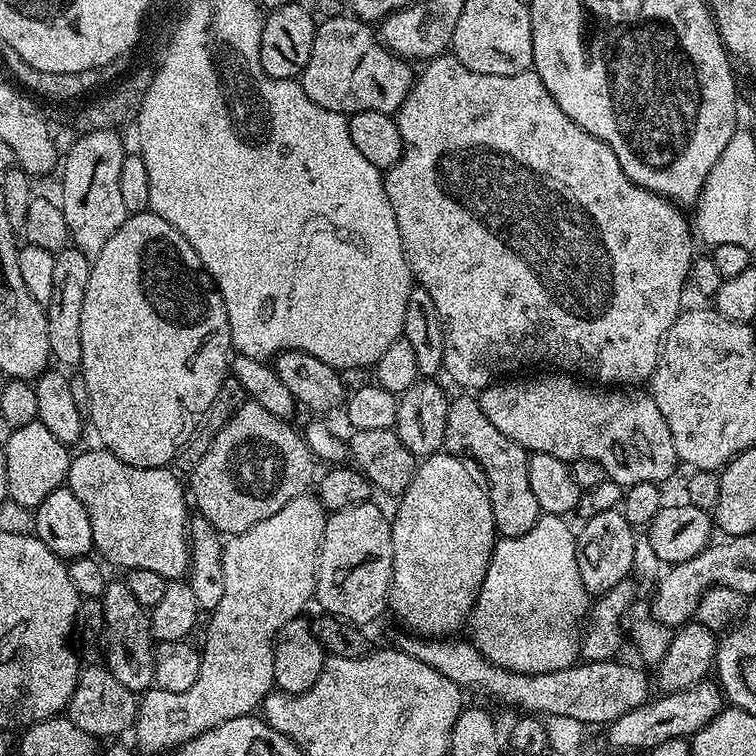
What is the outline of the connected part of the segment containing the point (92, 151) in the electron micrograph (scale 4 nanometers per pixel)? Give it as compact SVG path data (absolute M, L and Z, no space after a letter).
M111 127L93 128L85 131L85 136L80 136L72 144L72 149L68 152L68 157L63 157L64 181L60 184L60 196L58 203L60 209L64 211L66 226L71 243L78 250L82 250L90 258L94 258L106 246L108 239L116 233L122 226L122 222L127 220L130 213L126 210L126 205L122 202L122 193L118 191L118 173L122 168L122 158L126 154L126 148L120 141L119 131Z

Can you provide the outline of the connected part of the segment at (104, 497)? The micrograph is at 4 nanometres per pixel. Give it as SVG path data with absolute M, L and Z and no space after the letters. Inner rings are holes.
M99 451L75 453L66 481L74 498L86 506L95 551L121 570L141 568L154 570L167 581L181 579L190 567L190 504L178 476L168 468L130 466L110 451Z

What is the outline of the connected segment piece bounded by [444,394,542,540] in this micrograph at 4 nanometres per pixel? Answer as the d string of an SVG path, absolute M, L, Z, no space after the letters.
M460 395L464 396L448 401L444 448L459 460L471 462L478 472L480 467L479 475L490 498L490 510L494 510L494 526L497 533L505 540L518 538L533 528L542 515L538 498L534 498L534 490L530 490L530 453L518 442L506 438L506 434L502 434L502 430L498 430L498 426L494 426L494 422L486 418L475 395Z

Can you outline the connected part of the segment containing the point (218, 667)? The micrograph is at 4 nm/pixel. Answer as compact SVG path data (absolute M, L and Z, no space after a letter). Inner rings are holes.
M305 494L296 496L290 502L286 502L286 506L282 506L282 510L278 510L278 514L270 514L270 518L266 518L262 522L258 522L258 526L250 526L250 530L246 530L237 536L228 536L223 541L222 547L222 578L226 582L226 590L222 590L222 602L218 602L216 608L211 609L208 620L208 629L204 632L204 644L202 643L202 651L200 654L200 673L194 686L190 686L190 690L185 692L161 692L159 690L148 690L139 697L139 712L136 716L137 724L156 724L156 732L160 732L160 754L167 753L169 750L179 748L180 745L190 742L194 738L198 738L198 734L202 734L206 730L210 730L214 726L218 726L222 722L226 722L230 718L238 718L255 713L261 707L262 701L269 692L274 688L274 650L276 649L276 638L279 636L282 626L286 622L297 619L301 615L300 612L309 603L313 603L316 594L316 563L320 557L320 543L324 537L324 522L326 513L320 505L315 495Z

